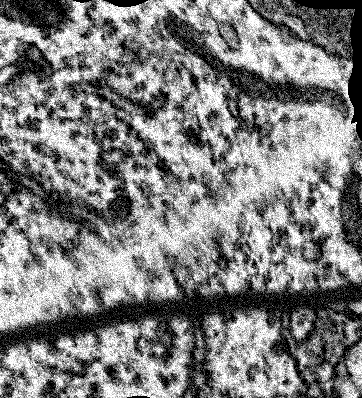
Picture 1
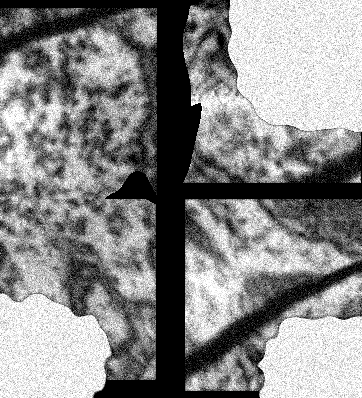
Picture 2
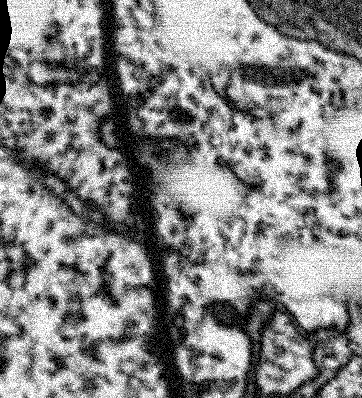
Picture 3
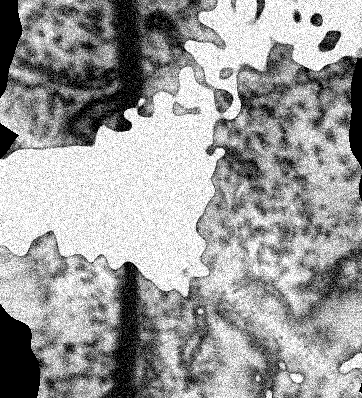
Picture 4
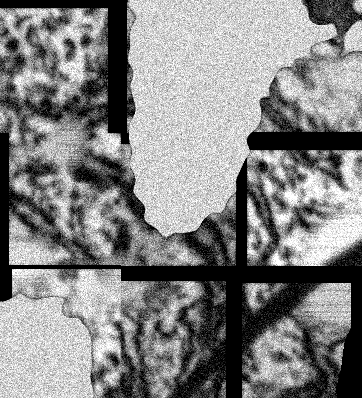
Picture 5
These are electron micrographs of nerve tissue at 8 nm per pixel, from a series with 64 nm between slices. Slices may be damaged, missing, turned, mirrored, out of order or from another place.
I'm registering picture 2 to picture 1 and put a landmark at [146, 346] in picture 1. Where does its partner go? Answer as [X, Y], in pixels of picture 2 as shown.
[106, 168]

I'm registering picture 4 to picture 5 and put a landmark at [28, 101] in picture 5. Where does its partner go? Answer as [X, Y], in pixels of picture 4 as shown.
[41, 75]

